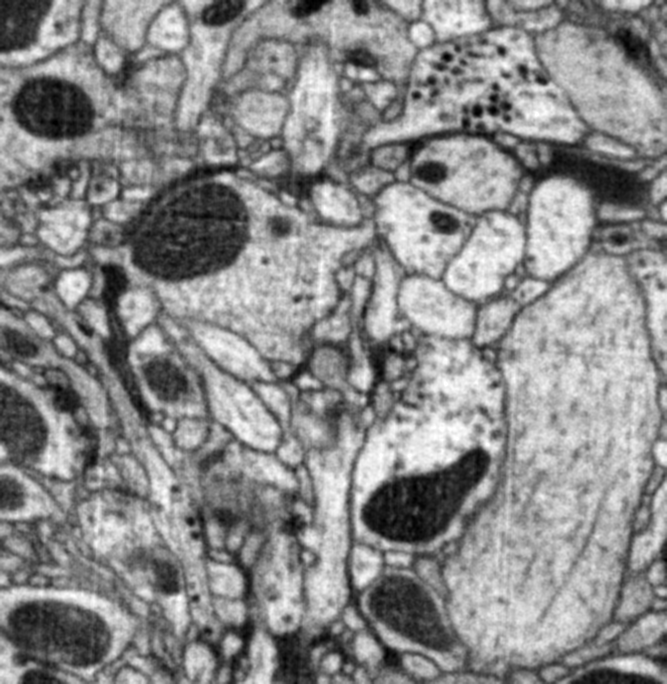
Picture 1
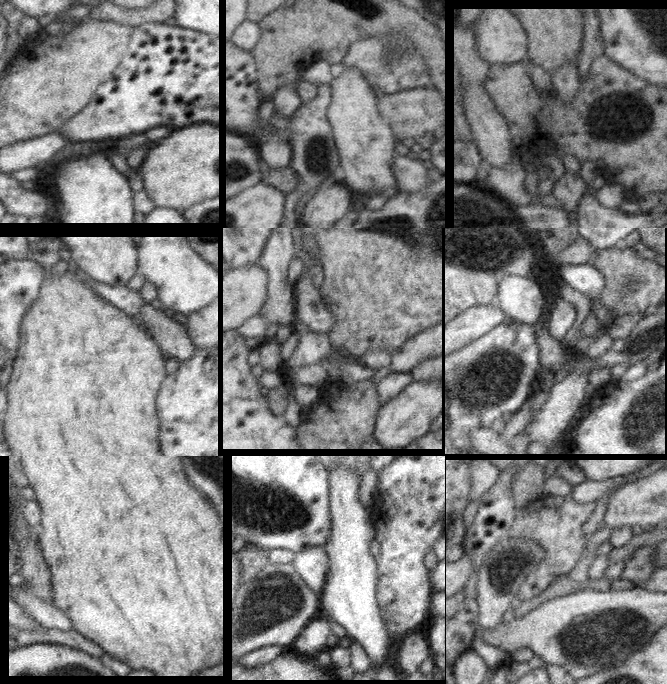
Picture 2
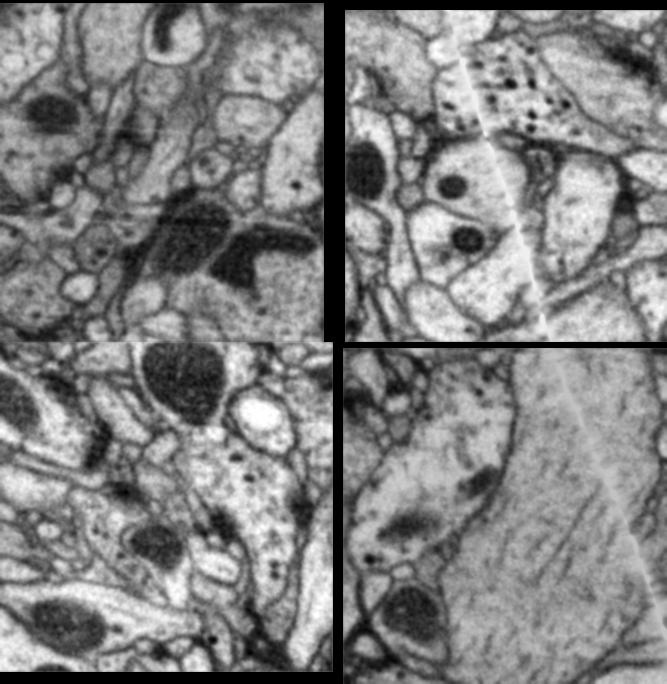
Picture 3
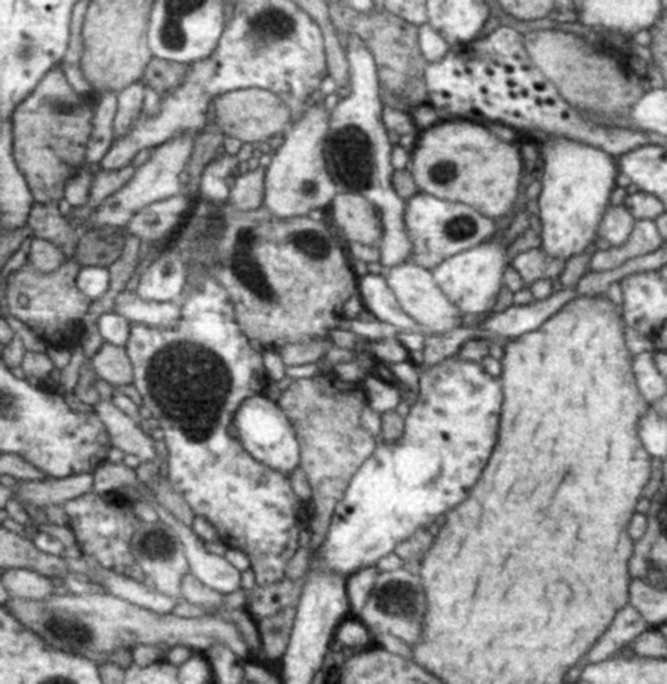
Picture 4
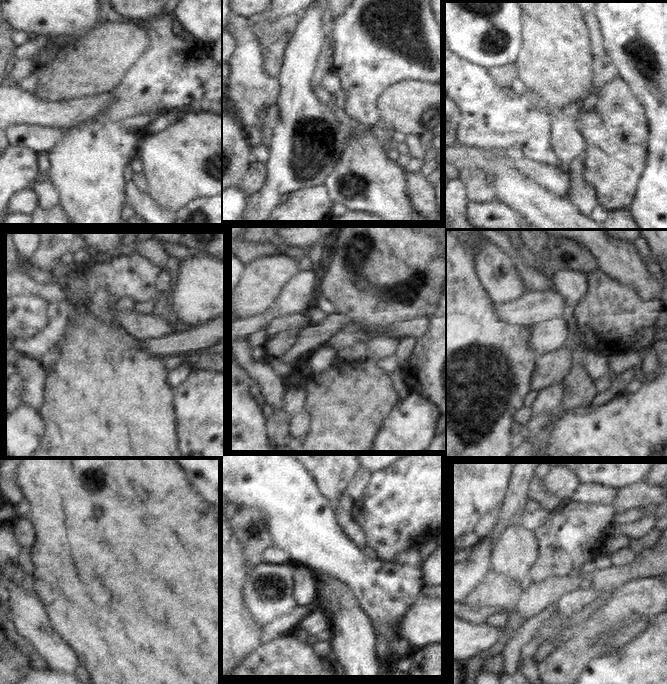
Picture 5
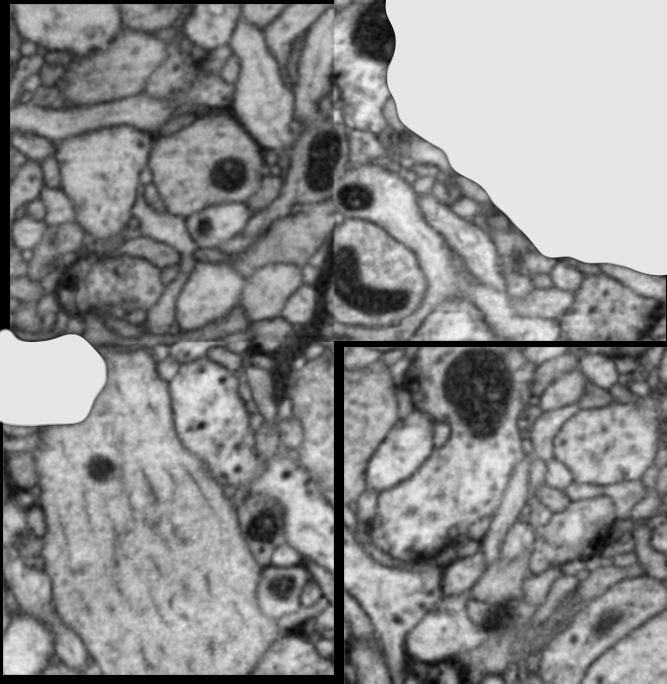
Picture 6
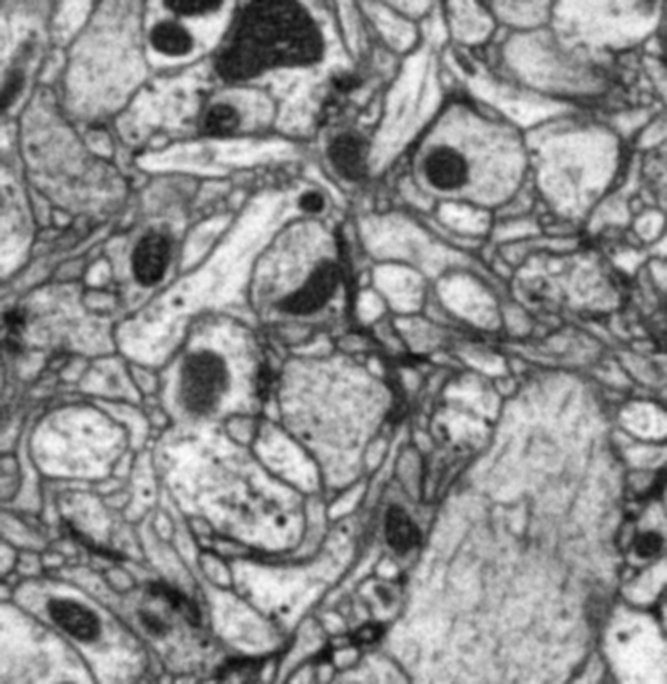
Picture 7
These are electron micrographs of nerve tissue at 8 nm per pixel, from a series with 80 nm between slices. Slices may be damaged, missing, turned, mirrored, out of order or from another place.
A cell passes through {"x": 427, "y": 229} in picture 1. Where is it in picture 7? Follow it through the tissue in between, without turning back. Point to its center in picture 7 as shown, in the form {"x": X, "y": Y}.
{"x": 462, "y": 218}

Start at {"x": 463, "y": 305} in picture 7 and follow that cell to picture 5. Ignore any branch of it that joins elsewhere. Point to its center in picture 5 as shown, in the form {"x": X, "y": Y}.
{"x": 205, "y": 286}

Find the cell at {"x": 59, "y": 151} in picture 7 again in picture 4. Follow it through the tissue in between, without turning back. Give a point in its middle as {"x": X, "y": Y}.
{"x": 52, "y": 126}

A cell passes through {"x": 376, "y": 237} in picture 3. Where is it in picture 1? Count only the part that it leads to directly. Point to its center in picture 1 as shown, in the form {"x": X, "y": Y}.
{"x": 338, "y": 206}

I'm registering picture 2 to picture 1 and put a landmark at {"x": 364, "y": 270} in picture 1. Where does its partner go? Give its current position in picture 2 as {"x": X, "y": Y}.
{"x": 299, "y": 263}

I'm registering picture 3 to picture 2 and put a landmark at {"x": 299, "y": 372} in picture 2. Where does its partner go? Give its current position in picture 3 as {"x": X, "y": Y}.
{"x": 375, "y": 390}

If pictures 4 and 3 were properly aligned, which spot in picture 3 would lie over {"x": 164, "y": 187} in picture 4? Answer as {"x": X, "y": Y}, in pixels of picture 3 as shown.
{"x": 156, "y": 194}

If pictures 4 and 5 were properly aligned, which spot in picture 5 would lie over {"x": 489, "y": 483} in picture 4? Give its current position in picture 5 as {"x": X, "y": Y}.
{"x": 172, "y": 487}

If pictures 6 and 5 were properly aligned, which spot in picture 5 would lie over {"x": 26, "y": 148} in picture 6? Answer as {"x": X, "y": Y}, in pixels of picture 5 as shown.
{"x": 15, "y": 139}

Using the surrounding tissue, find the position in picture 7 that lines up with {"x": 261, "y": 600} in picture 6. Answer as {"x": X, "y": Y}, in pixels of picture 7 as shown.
{"x": 408, "y": 609}

